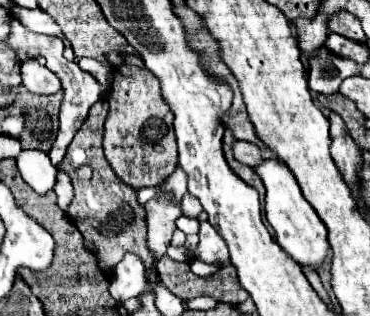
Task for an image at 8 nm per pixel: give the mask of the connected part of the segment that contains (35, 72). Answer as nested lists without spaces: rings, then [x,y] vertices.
[[[27,60],[21,64],[21,78],[23,78],[23,86],[31,94],[49,96],[61,88],[59,78],[55,78],[55,74],[47,70],[43,64],[39,64],[37,60]]]

